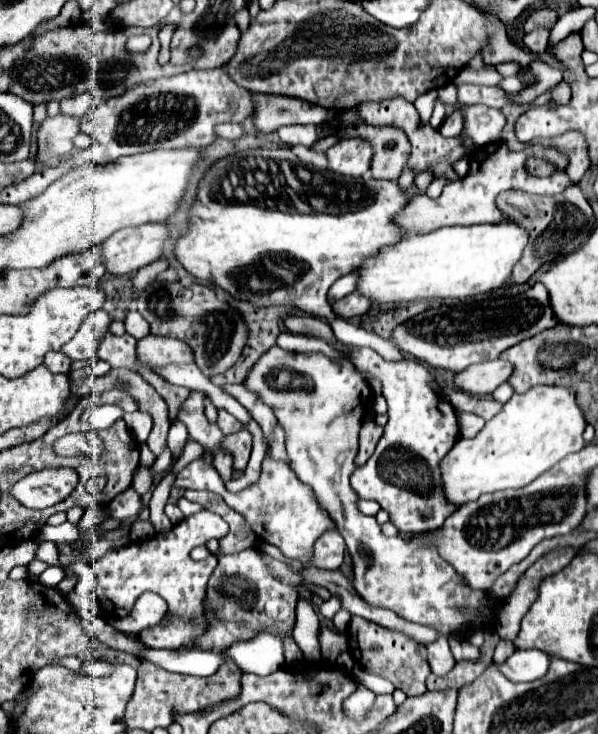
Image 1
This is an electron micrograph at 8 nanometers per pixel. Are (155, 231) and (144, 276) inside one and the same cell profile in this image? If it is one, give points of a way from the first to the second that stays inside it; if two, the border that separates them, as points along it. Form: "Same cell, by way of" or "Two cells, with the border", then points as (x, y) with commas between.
Two cells, with the border (135, 275), (135, 273), (137, 273), (141, 268), (150, 265), (151, 263), (155, 262), (156, 260), (162, 257)

